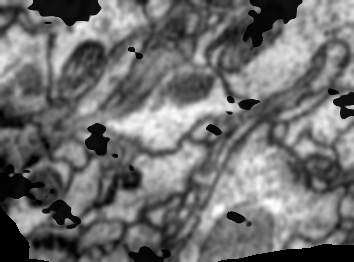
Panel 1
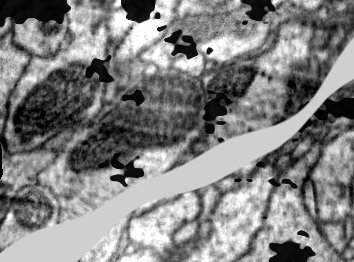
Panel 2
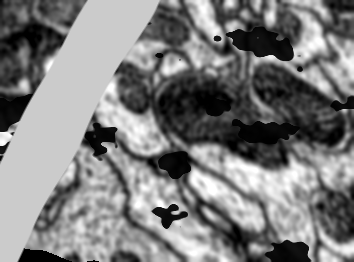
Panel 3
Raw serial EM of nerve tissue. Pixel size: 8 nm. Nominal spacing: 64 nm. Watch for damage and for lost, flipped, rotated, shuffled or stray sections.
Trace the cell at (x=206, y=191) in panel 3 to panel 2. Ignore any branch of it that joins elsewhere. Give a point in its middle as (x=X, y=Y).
(x=153, y=229)

